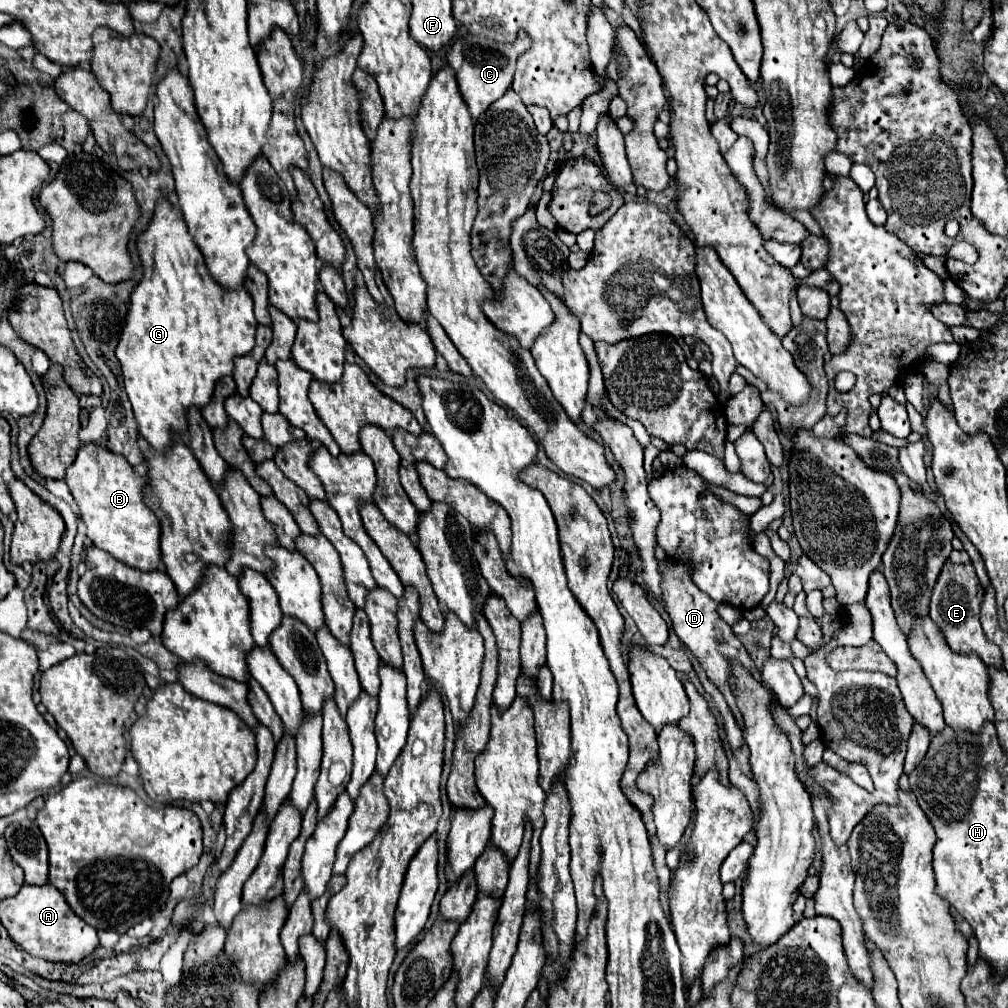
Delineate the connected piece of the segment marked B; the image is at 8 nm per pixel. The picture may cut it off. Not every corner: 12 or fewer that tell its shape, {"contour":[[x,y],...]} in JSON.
{"contour":[[83,444],[65,482],[87,536],[153,572],[161,522],[147,480],[103,446]]}

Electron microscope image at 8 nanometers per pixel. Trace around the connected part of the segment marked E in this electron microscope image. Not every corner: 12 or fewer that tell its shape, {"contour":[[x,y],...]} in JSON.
{"contour":[[945,564],[929,616],[957,654],[1003,670],[973,564]]}

